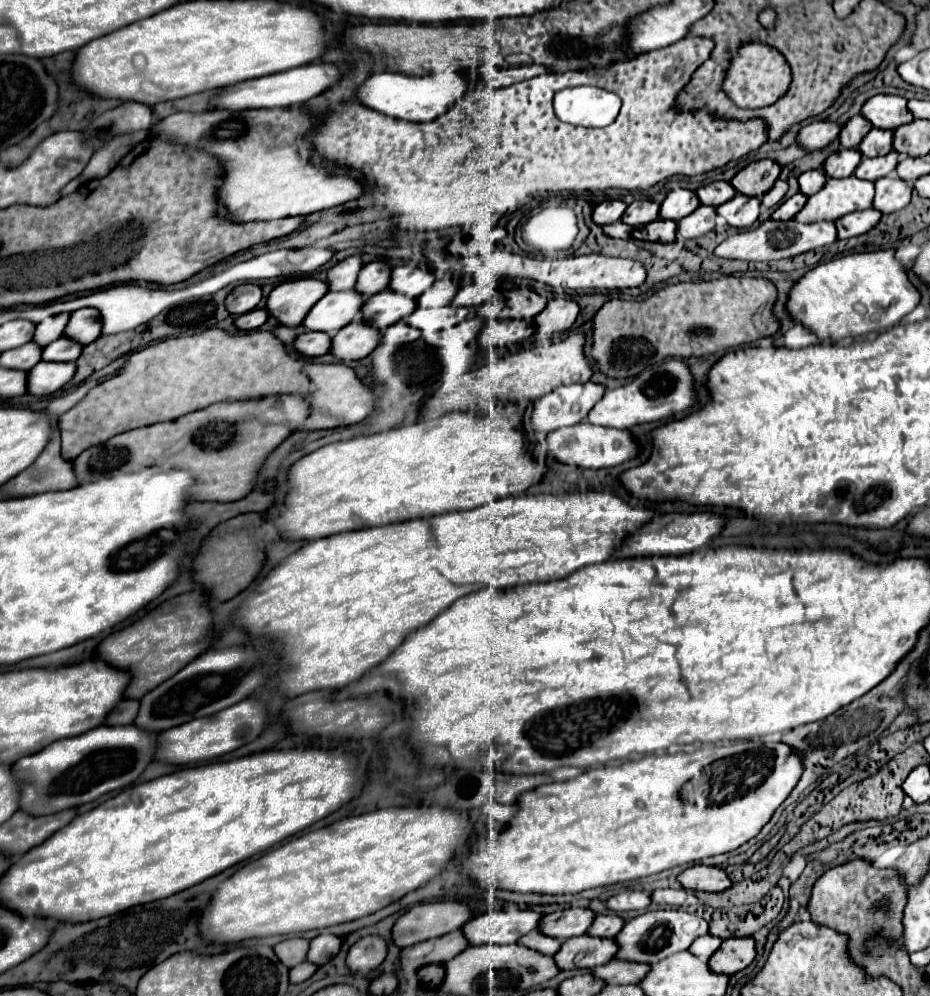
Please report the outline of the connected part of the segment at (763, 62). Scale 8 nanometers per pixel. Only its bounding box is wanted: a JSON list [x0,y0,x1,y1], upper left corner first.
[724,41,792,109]

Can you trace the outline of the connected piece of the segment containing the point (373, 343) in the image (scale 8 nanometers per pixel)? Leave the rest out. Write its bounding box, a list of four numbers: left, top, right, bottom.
[332,321,382,361]

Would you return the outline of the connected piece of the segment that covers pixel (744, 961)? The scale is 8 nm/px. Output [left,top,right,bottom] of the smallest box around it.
[708,937,756,975]

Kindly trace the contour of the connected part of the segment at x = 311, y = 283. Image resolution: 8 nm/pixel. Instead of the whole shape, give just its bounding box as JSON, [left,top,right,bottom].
[268,277,328,327]

